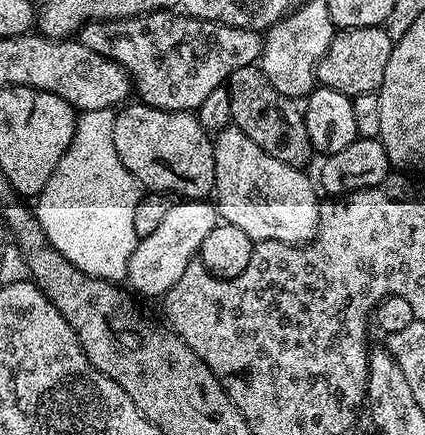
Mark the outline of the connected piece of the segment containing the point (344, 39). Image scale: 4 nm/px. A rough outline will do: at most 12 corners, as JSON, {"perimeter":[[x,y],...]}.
{"perimeter":[[380,25],[338,29],[317,84],[377,93],[394,43]]}

